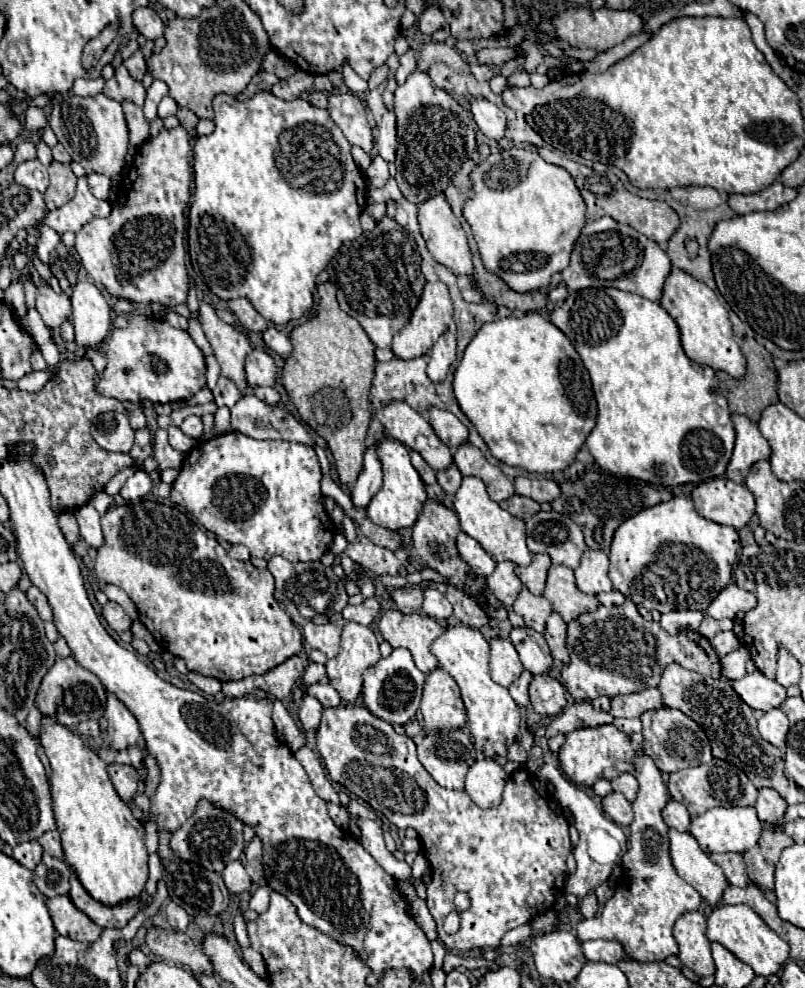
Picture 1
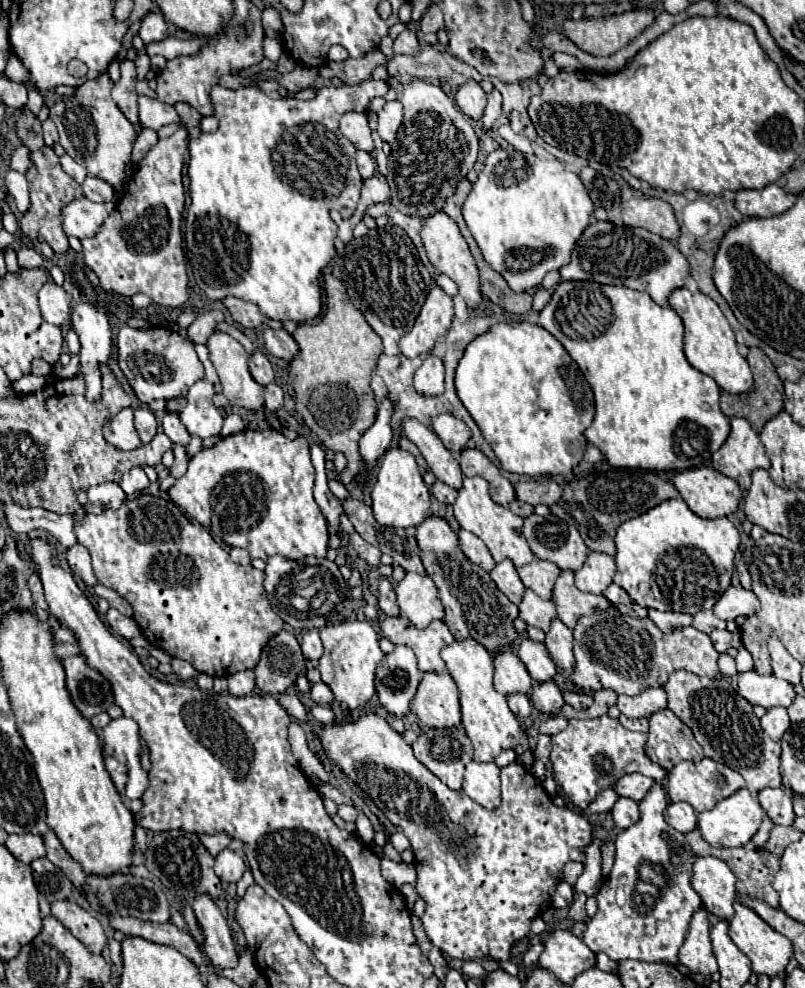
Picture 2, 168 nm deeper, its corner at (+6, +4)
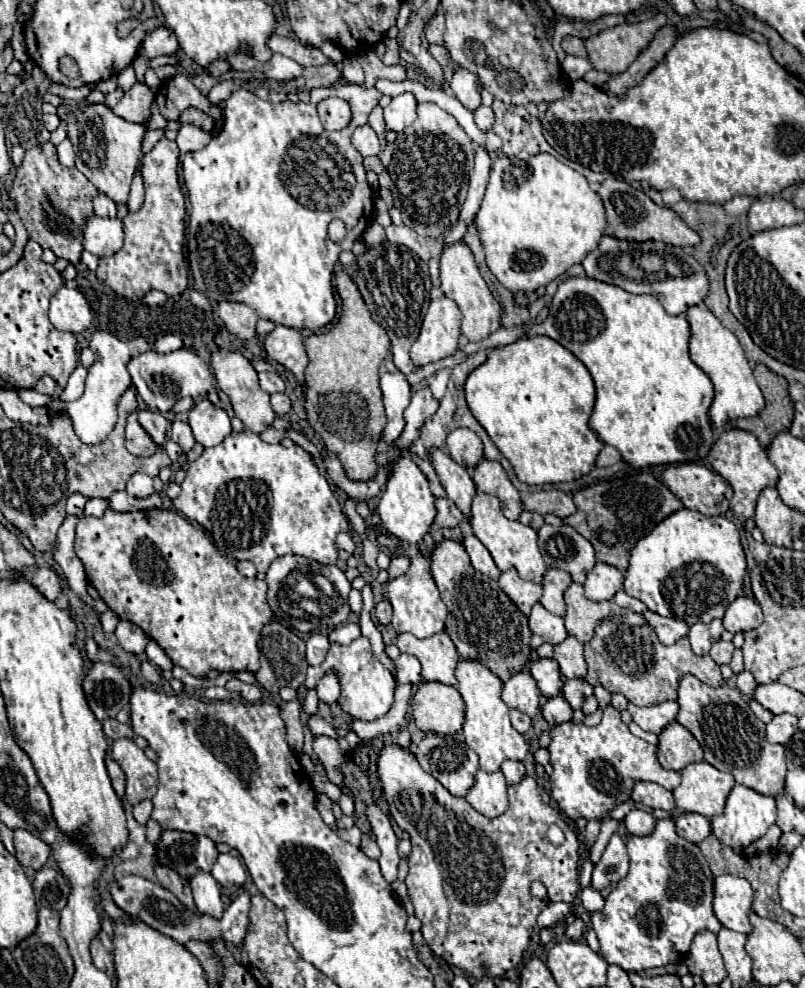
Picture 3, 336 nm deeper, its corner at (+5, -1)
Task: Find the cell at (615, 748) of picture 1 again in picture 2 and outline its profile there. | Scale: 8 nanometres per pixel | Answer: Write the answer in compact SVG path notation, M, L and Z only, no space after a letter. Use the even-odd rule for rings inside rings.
M607 714L591 720L573 718L565 730L551 736L551 764L555 780L567 798L581 810L585 810L599 792L613 788L621 776L631 772L645 774L661 784L661 780L667 778L667 770L645 754L645 742L647 734L631 732L623 728L617 718L609 718Z

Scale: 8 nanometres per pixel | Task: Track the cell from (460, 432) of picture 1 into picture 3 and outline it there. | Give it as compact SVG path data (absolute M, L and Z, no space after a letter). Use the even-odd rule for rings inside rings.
M470 429L450 431L448 439L446 439L446 449L448 449L450 457L468 471L472 471L474 465L482 459L482 441Z

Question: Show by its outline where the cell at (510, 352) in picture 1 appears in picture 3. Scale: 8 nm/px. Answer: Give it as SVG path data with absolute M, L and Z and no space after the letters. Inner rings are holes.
M524 335L510 345L492 349L486 361L468 375L464 393L472 415L486 429L500 453L510 461L516 477L522 483L546 485L574 481L592 469L596 455L604 445L588 427L588 419L596 401L594 381L588 369L568 349L550 337Z

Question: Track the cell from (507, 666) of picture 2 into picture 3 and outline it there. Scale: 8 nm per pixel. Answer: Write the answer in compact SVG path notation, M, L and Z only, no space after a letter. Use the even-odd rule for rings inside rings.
M528 669L516 671L508 681L504 681L502 701L510 709L518 709L530 717L540 711L540 691Z

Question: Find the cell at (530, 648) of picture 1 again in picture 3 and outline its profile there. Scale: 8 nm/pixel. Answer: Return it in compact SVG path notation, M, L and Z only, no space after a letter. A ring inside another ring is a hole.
M536 657L530 663L530 673L538 683L538 689L542 691L544 697L554 697L562 689L562 679L560 679L560 669L554 659L544 659Z

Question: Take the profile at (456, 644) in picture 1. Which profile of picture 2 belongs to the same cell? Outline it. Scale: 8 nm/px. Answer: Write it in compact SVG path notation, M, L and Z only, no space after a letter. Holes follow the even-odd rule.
M475 640L453 642L441 650L441 658L447 664L447 672L455 680L461 692L461 710L463 710L463 728L473 742L477 762L493 762L503 750L515 748L521 738L521 726L515 714L509 710L507 700L493 688L493 658L491 654Z

